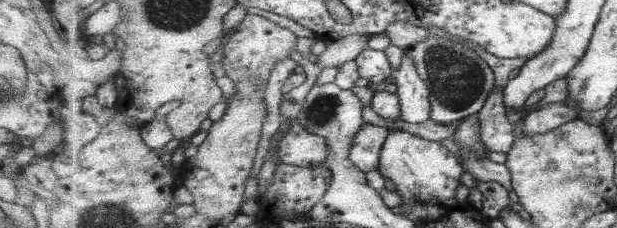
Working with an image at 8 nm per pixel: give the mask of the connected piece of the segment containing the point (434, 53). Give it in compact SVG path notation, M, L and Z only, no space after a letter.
M429 35L405 50L414 60L418 73L429 85L432 95L431 120L454 125L471 114L478 113L486 104L496 86L496 74L491 65L464 44L451 39Z

